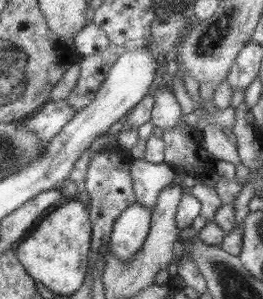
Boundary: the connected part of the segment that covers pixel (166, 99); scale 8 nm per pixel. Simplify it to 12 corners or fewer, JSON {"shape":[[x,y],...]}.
{"shape":[[166,86],[154,91],[150,122],[162,131],[180,124],[182,110]]}

